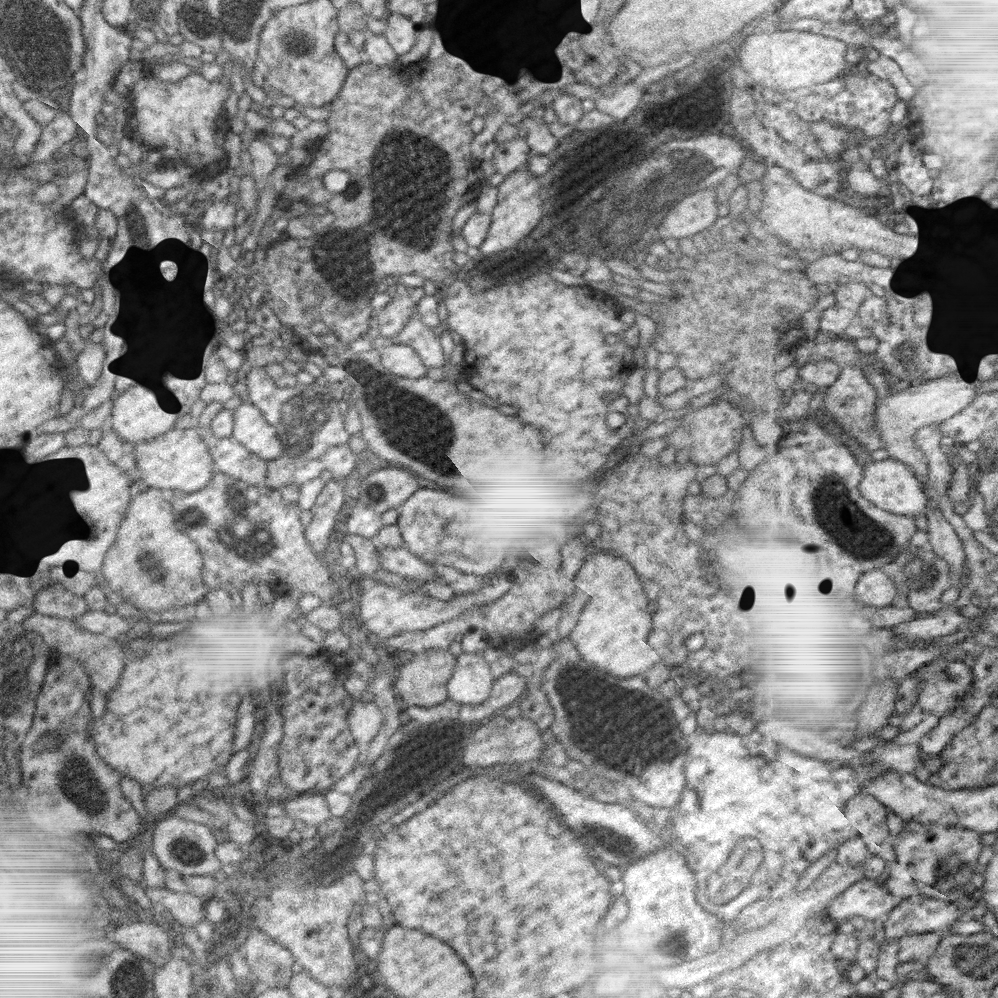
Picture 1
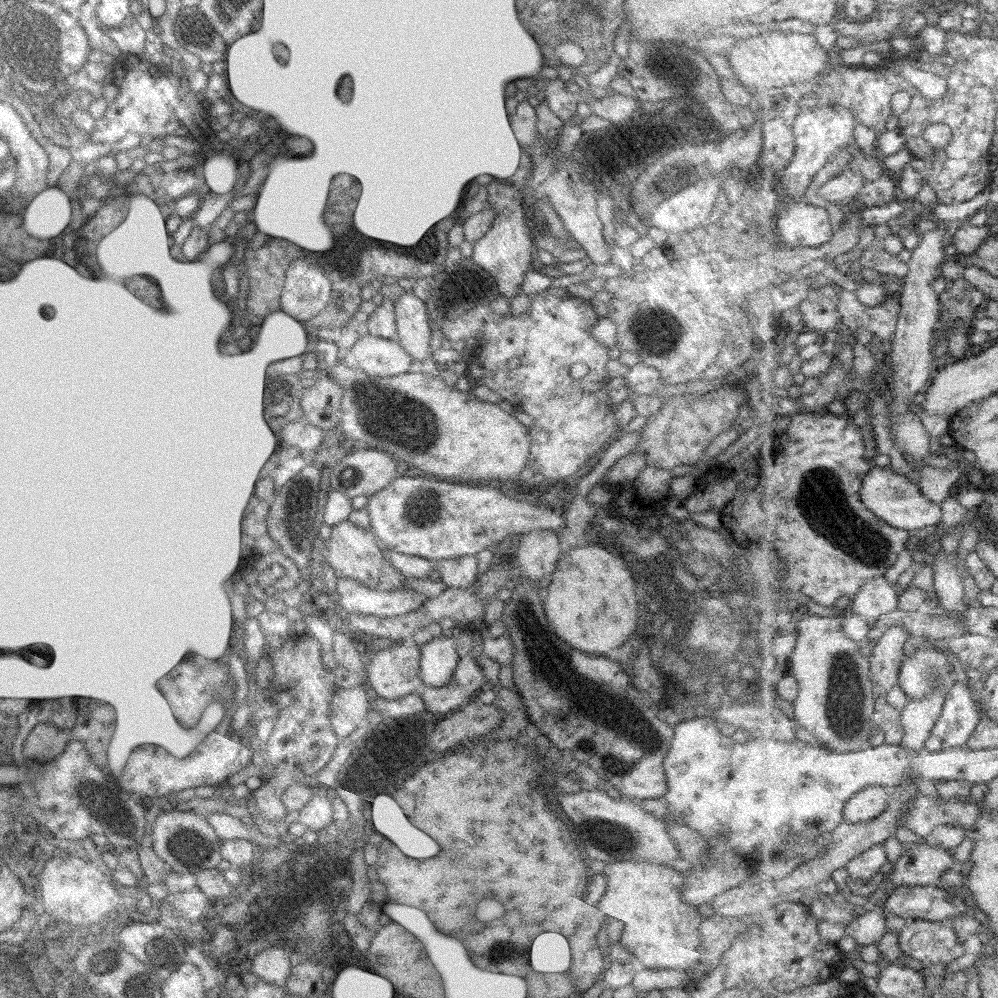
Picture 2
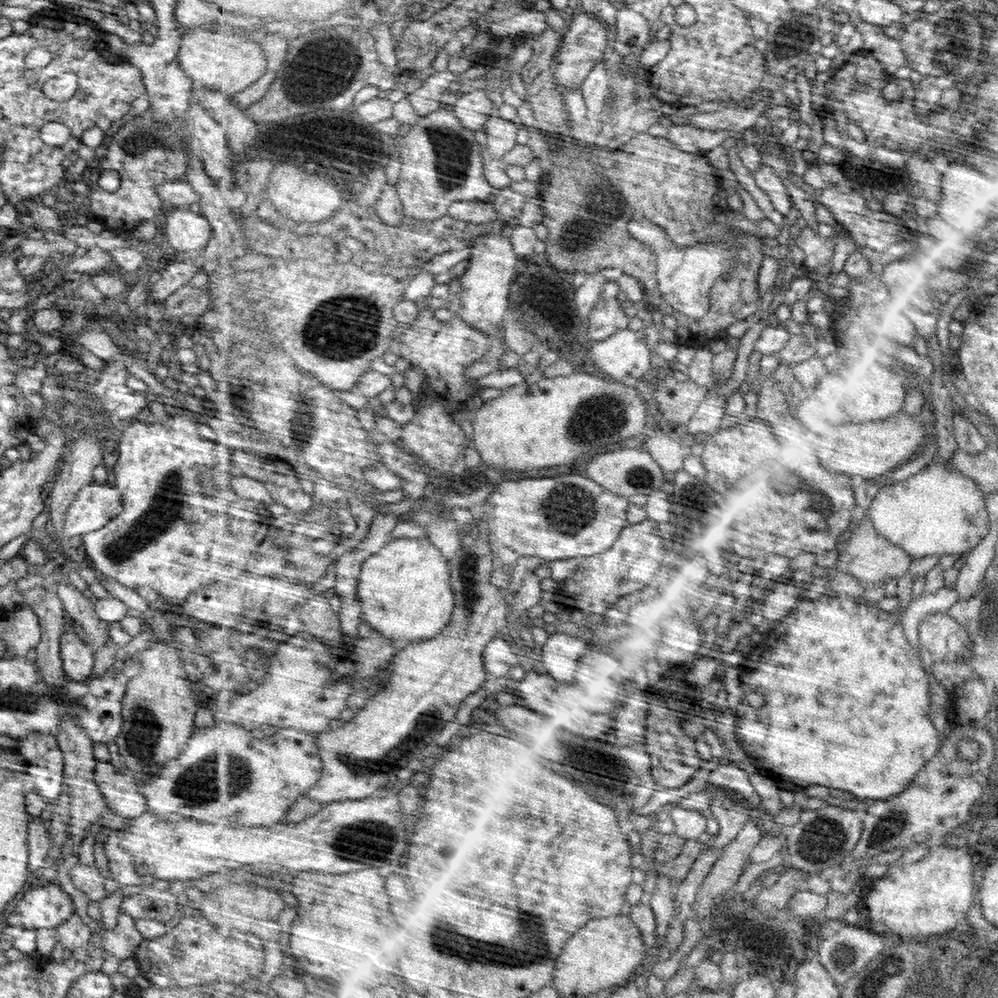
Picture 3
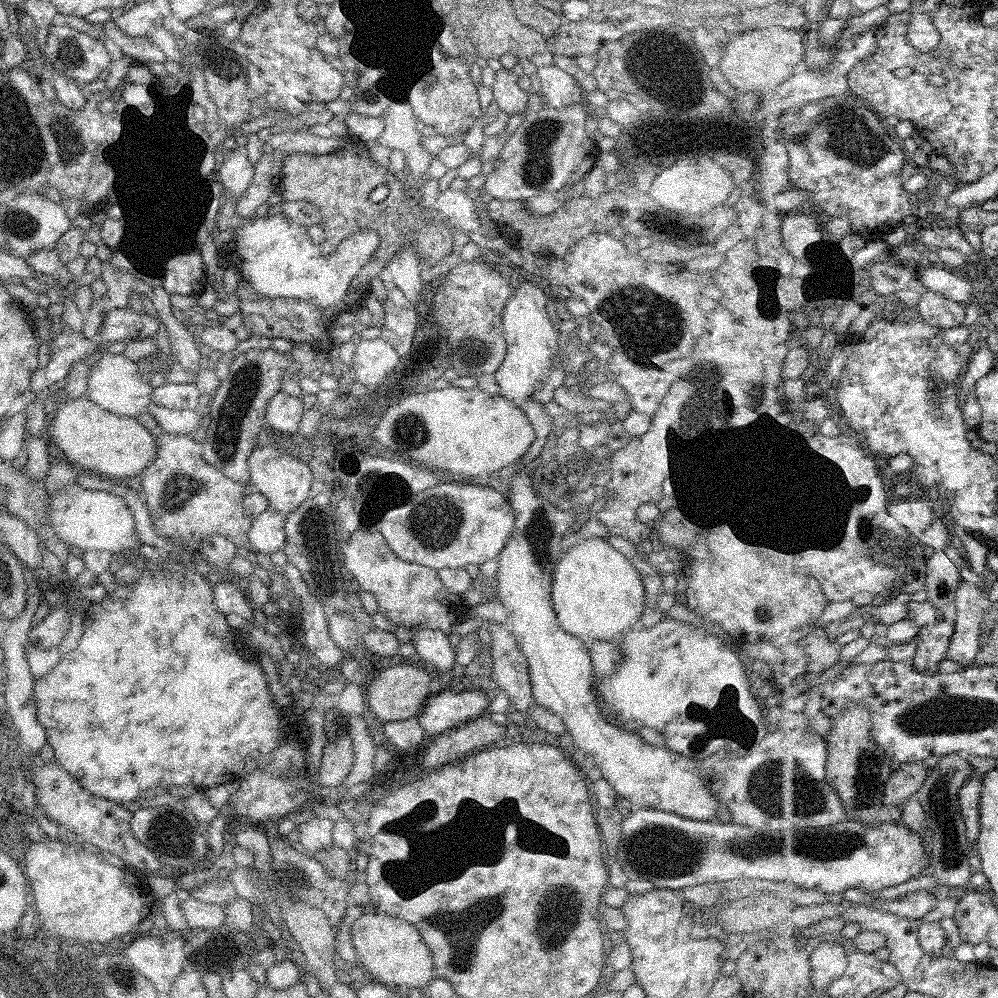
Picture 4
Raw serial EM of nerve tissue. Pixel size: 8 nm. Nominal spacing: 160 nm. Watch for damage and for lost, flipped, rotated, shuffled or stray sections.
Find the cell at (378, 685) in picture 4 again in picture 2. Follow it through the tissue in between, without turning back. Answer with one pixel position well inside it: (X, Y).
(394, 673)

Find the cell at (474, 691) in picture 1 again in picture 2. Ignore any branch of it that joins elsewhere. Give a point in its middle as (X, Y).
(438, 659)

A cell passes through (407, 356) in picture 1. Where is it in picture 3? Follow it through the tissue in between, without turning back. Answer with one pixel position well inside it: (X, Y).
(626, 355)

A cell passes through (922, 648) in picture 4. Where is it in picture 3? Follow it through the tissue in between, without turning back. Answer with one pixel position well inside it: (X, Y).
(76, 657)

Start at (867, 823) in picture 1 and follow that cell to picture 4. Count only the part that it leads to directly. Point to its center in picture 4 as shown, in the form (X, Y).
(903, 785)

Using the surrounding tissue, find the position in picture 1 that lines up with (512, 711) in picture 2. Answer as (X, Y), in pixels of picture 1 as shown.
(534, 725)

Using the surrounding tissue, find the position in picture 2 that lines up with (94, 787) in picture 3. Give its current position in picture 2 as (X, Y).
(895, 787)

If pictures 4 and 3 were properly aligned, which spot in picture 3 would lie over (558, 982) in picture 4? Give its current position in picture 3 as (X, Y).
(443, 982)

